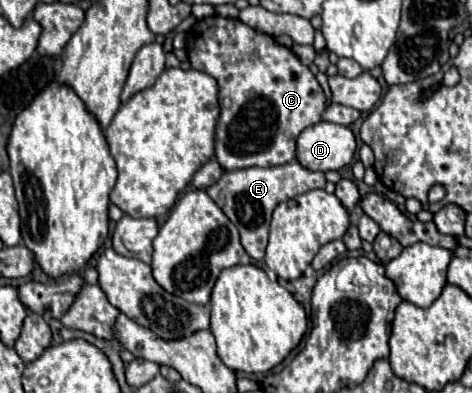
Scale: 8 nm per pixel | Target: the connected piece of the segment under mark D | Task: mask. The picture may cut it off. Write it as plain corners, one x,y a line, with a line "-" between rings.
327,121
305,127
295,143
295,157
309,171
337,171
351,163
357,149
349,127

